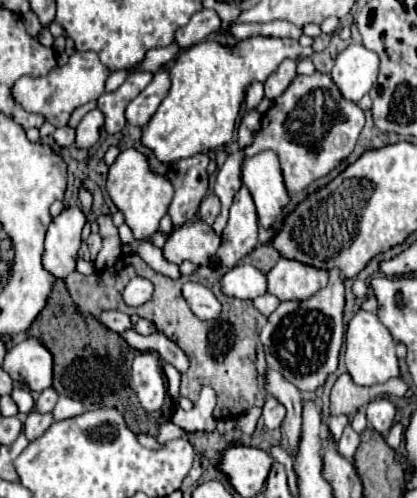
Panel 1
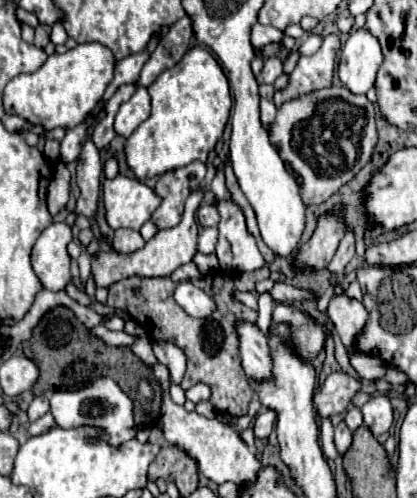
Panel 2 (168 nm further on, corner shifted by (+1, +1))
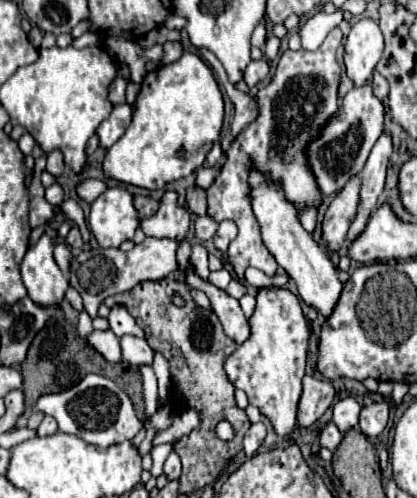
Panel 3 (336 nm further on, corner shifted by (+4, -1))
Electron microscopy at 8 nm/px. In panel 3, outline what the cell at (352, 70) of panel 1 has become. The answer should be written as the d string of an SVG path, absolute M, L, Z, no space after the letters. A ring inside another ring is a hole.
M361 18L353 24L345 40L345 66L347 76L355 84L365 84L371 78L383 54L383 34L375 20Z

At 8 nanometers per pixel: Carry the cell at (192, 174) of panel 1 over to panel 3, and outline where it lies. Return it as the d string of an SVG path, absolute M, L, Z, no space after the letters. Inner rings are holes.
M167 192L161 198L159 210L147 218L141 220L141 228L147 236L153 238L171 238L171 240L185 240L189 234L189 224L191 224L191 214L177 204L177 194Z

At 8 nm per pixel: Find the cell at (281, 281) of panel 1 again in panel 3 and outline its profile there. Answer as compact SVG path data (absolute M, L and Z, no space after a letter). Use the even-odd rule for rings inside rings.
M355 174L347 180L343 190L337 192L323 218L323 238L329 244L329 252L341 250L347 242L347 230L357 216L357 206L361 202L361 176Z

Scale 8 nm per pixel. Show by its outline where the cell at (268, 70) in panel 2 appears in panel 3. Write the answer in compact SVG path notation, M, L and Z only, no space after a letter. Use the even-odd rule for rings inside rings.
M251 60L249 66L243 70L243 80L247 86L255 86L257 82L265 80L269 74L269 64L265 60Z

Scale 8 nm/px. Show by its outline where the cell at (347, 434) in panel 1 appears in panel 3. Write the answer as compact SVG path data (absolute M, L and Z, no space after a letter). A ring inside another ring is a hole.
M329 422L329 424L321 430L321 434L319 434L321 446L323 446L323 448L329 448L331 452L339 446L341 440L343 440L343 434L337 430L337 426L335 426L333 422Z

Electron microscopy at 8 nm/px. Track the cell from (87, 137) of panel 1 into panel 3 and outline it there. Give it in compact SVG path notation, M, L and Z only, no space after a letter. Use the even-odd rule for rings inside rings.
M51 152L47 154L47 168L49 174L53 174L55 178L59 178L63 174L63 160L61 160L61 152Z

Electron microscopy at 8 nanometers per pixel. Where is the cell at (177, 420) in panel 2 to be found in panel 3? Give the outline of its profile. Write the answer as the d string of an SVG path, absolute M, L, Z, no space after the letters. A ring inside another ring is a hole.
M121 336L121 352L123 358L135 366L153 362L153 348L147 344L147 340L139 340L135 336Z

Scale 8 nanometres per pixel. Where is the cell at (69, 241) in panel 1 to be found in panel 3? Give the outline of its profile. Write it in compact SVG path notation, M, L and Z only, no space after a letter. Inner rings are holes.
M45 234L33 248L27 250L21 262L21 278L27 288L27 296L37 306L61 306L69 282L57 268L57 262L53 260L53 242Z

